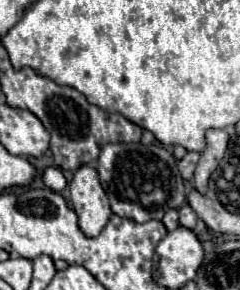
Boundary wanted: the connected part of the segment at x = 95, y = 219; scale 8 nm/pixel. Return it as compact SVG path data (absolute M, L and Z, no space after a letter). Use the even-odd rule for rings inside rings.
M89 165L77 169L69 189L73 209L79 217L79 229L87 237L97 237L113 215L107 195L99 183L97 171Z

